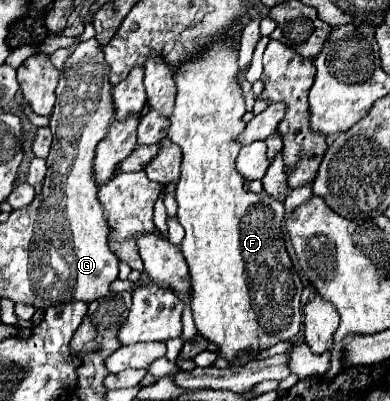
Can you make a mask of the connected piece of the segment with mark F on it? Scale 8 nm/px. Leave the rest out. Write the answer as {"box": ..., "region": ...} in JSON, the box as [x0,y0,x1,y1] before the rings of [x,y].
{"box":[169,22,303,366],"region":[[[241,22],[235,24],[227,36],[231,40],[215,42],[197,60],[185,62],[175,74],[177,100],[173,116],[169,118],[169,134],[181,150],[181,178],[177,182],[177,220],[185,228],[185,238],[181,242],[181,252],[189,264],[191,272],[191,312],[195,326],[203,338],[219,348],[219,356],[231,366],[241,366],[253,360],[257,354],[265,352],[281,340],[291,340],[301,330],[301,292],[303,284],[285,248],[285,234],[281,230],[285,208],[283,202],[269,196],[267,192],[251,192],[245,188],[245,178],[239,176],[235,168],[237,152],[241,144],[235,140],[243,130],[245,102],[241,86],[235,82],[237,74],[237,44],[241,36]]]}

